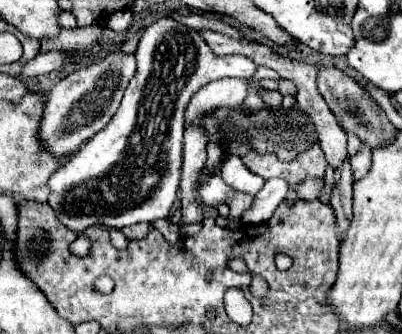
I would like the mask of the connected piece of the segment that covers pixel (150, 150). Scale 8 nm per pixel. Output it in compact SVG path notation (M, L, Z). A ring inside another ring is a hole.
M162 17L144 29L136 59L138 71L128 83L112 121L48 179L48 205L60 223L80 235L90 225L122 229L168 217L178 199L184 131L182 113L188 99L210 81L220 77L252 79L258 69L258 65L244 55L216 57L198 31L172 17Z

